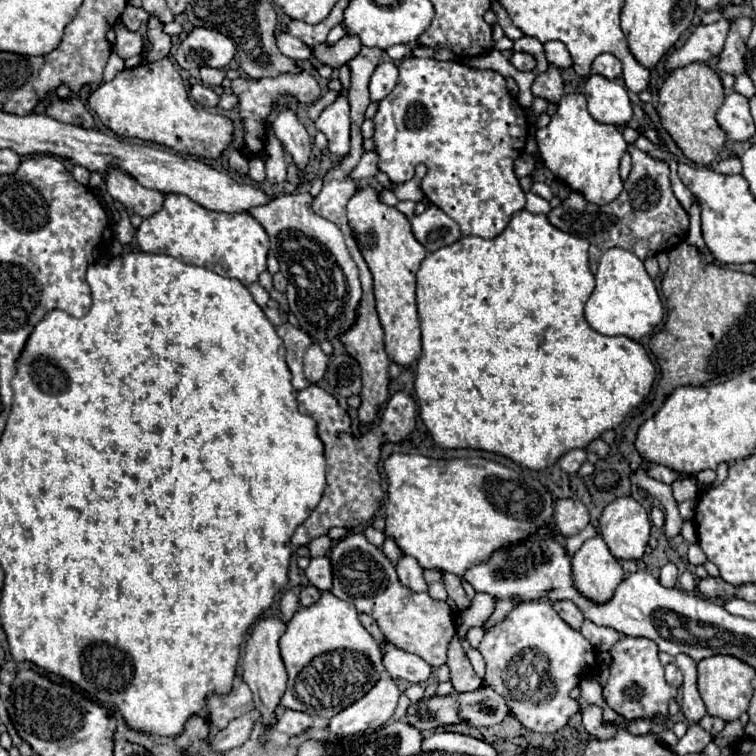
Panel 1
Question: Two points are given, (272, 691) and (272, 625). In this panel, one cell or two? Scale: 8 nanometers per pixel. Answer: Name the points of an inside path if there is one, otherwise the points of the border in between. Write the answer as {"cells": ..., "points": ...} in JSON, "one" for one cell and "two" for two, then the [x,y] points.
{"cells":"one","points":[[267,648]]}

